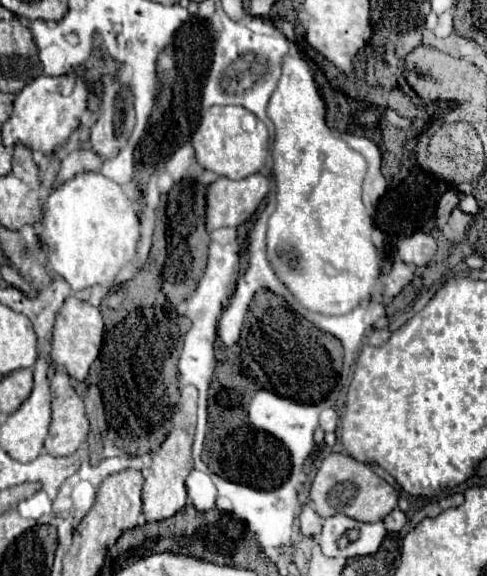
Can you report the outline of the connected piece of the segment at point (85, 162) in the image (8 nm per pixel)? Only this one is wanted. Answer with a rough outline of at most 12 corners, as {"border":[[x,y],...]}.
{"border":[[89,149],[67,155],[53,189],[83,171],[101,171],[103,159]]}

